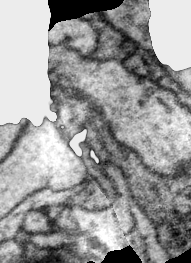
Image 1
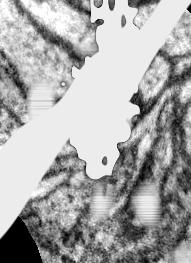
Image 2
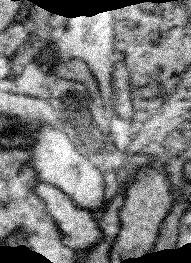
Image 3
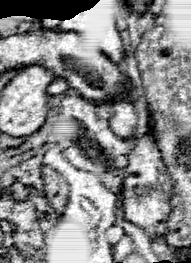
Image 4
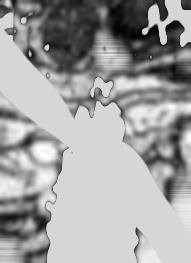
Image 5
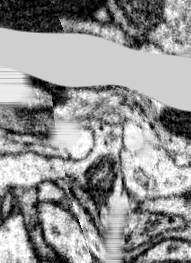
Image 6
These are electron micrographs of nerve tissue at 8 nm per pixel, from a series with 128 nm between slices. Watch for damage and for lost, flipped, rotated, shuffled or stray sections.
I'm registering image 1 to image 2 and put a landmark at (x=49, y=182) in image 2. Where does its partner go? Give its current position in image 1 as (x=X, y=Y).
(x=138, y=207)

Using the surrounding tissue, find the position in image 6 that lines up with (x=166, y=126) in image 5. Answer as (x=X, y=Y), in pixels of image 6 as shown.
(x=42, y=173)

